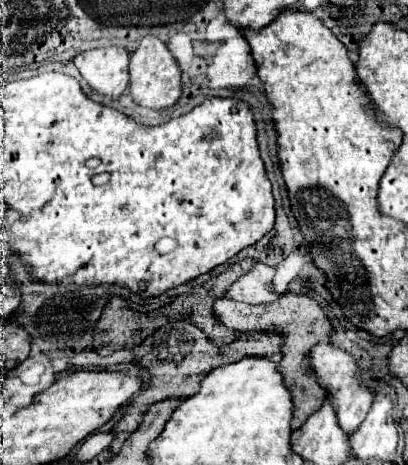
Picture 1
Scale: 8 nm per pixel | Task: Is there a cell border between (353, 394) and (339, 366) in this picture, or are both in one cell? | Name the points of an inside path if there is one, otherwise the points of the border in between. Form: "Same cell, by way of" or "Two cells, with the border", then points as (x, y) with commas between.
Same cell, by way of (345, 381)

